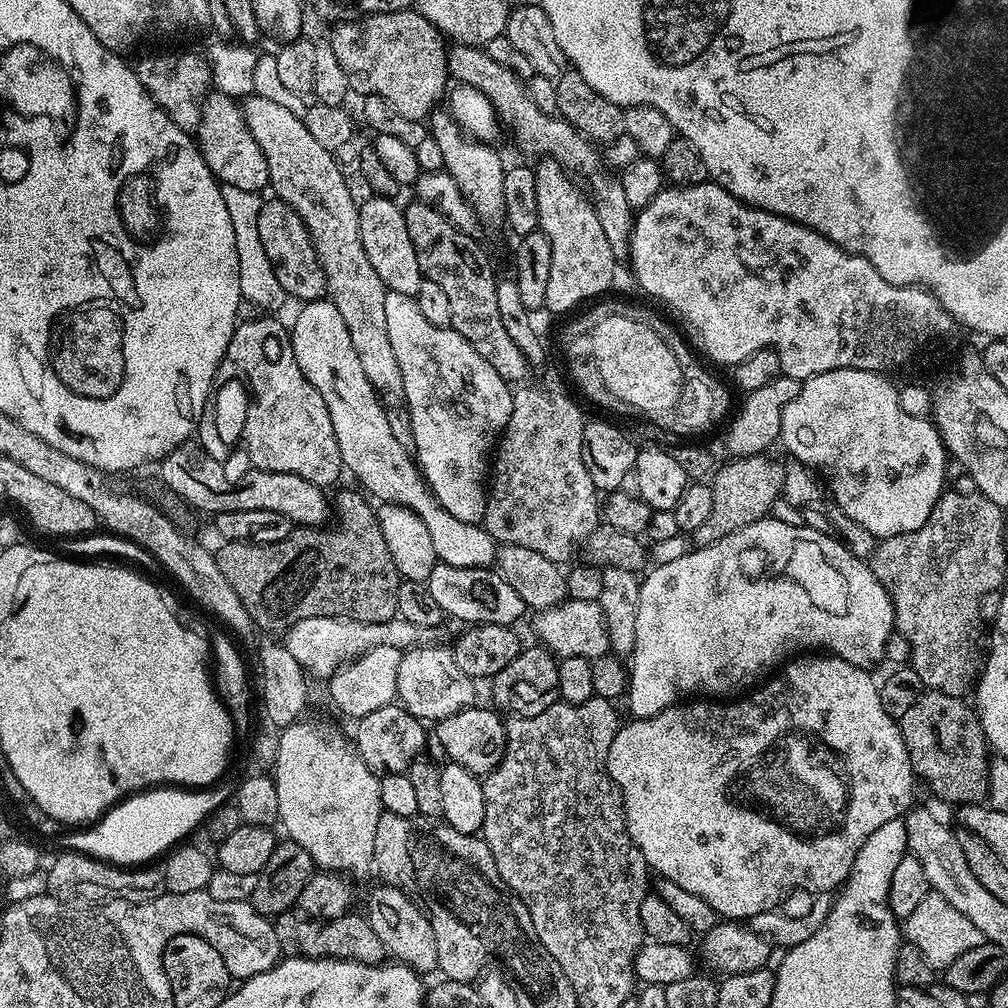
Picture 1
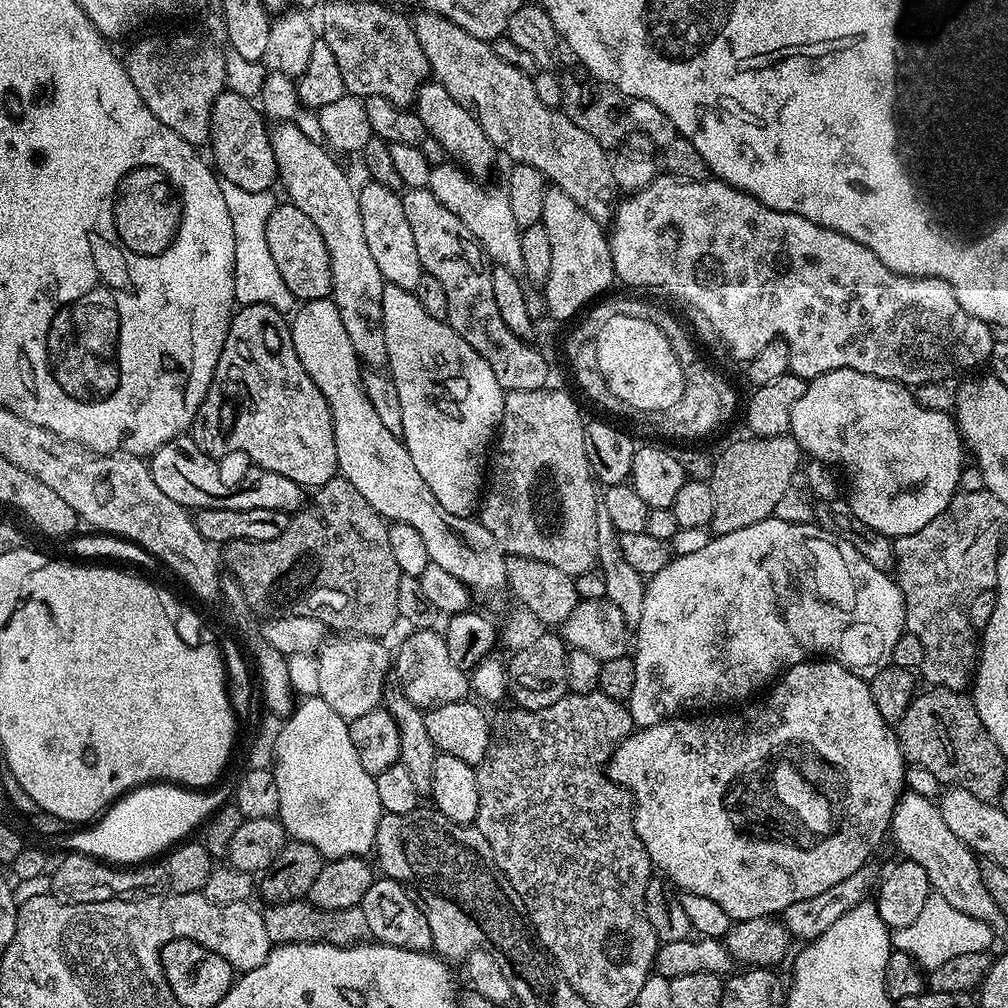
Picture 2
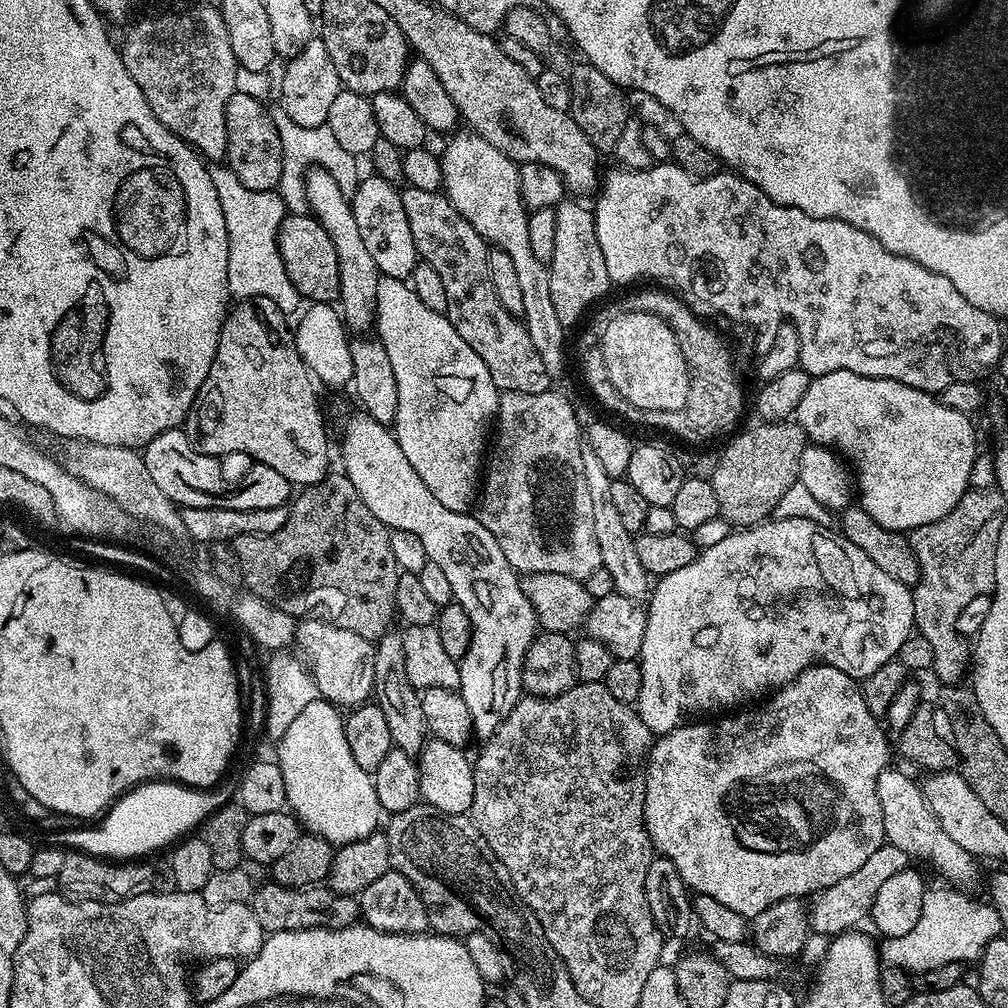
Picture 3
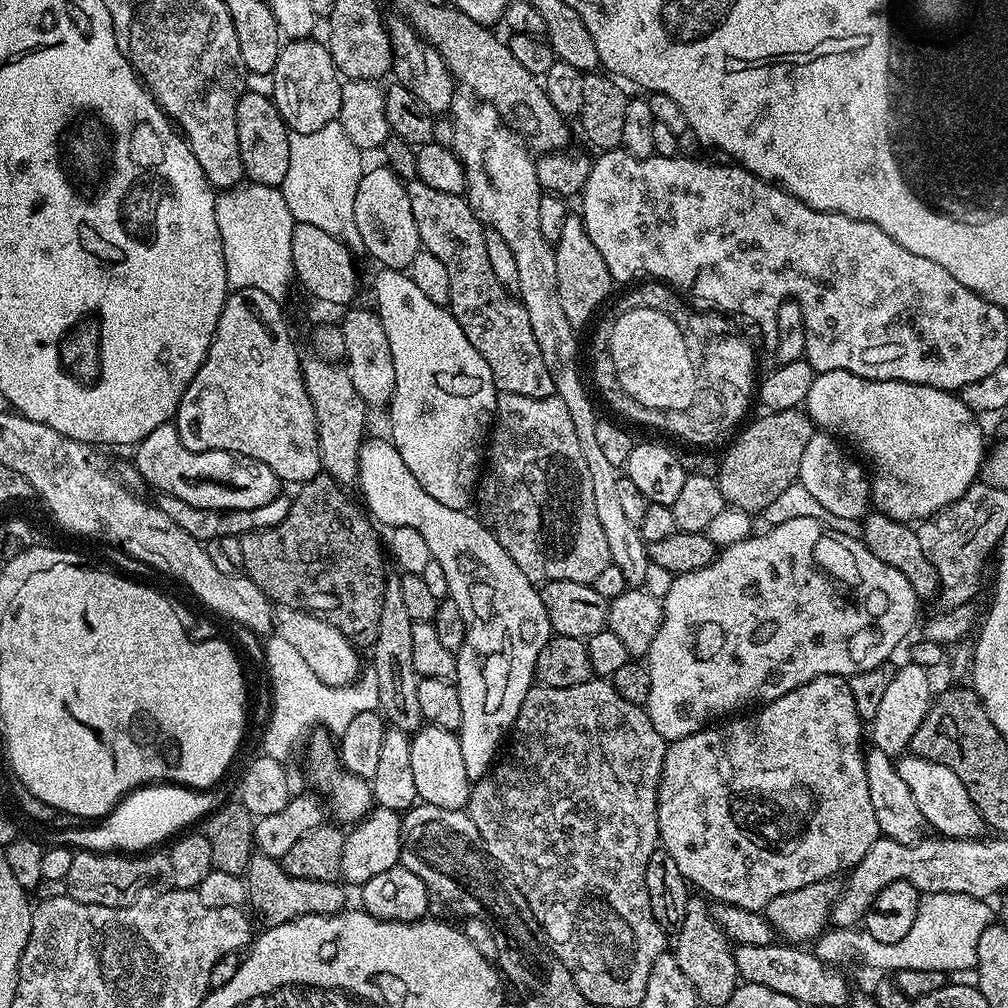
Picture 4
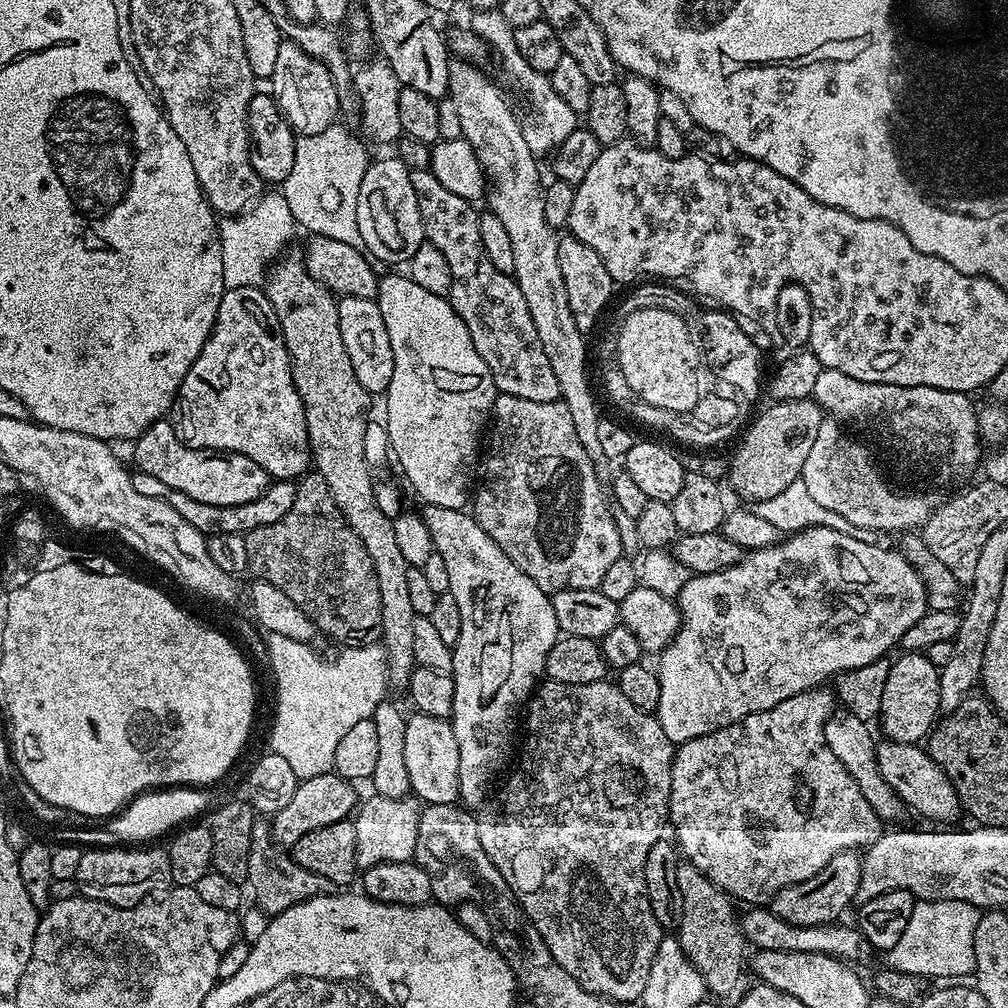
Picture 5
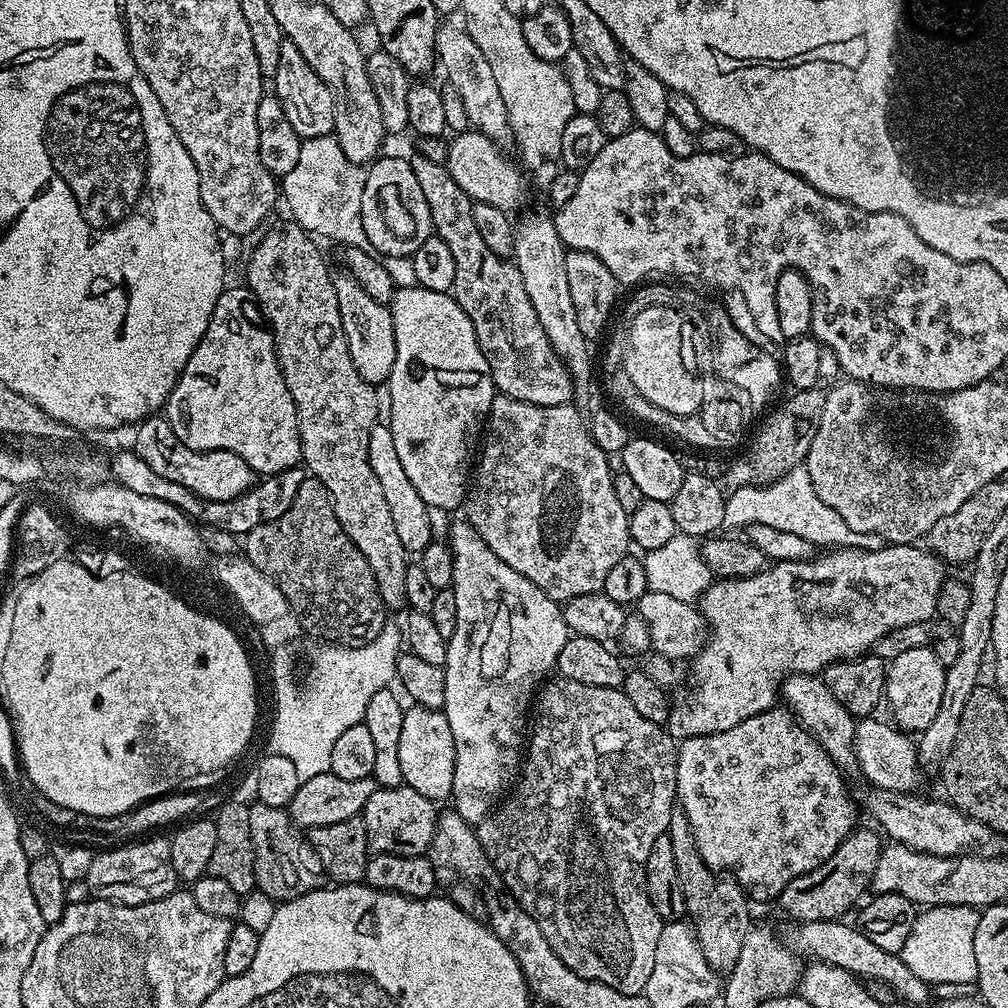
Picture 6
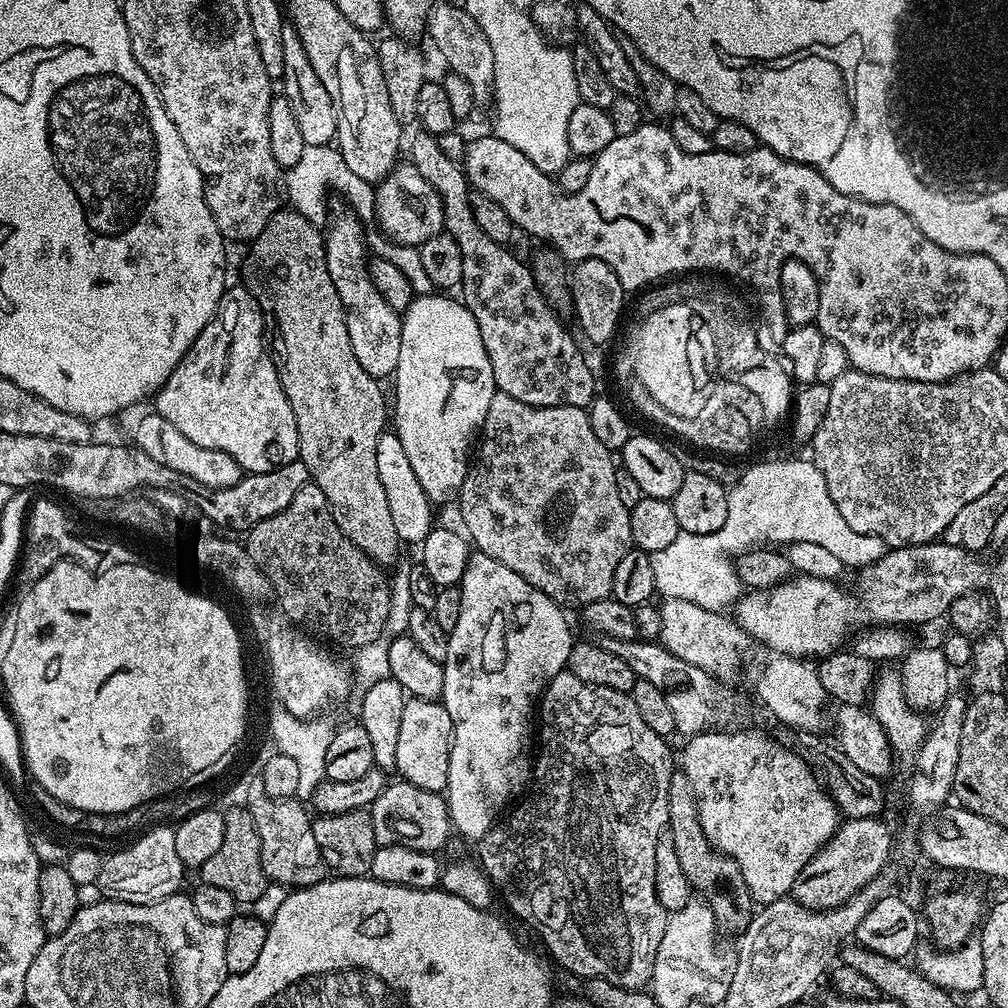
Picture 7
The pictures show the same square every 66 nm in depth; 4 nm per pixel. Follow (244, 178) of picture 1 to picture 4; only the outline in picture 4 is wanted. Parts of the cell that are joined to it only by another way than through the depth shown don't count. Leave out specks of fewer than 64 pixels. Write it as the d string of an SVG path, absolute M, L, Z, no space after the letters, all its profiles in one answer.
M245 90L238 98L236 111L238 126L238 150L242 158L245 177L251 183L265 184L268 187L280 186L290 167L290 129L284 123L282 114L276 109L272 97L263 97Z

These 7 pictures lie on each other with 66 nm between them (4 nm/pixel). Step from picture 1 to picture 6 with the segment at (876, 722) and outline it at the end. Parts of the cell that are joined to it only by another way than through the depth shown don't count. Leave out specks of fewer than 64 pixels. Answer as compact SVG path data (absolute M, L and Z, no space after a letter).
M773 706L762 714L754 714L742 722L738 722L738 726L730 726L730 730L725 732L681 740L676 749L676 798L678 807L686 814L686 818L690 822L690 830L694 834L698 854L702 854L706 864L716 869L717 872L733 876L753 901L775 901L782 894L782 890L786 890L786 886L790 886L790 882L794 882L794 878L806 874L822 862L826 862L826 858L830 858L830 854L834 854L837 846L857 827L858 805L850 788L848 792L847 786L844 785L844 780L846 780L845 775L828 757L823 746L812 737L807 728L801 726L799 720L784 706Z

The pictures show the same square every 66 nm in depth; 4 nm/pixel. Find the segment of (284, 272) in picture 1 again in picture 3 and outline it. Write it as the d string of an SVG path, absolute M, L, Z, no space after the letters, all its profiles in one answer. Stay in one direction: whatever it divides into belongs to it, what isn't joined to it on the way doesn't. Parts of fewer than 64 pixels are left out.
M305 213L285 215L277 230L277 250L281 252L282 265L301 298L318 304L339 301L338 253L334 250L334 242L330 242L330 234L326 234L315 216Z

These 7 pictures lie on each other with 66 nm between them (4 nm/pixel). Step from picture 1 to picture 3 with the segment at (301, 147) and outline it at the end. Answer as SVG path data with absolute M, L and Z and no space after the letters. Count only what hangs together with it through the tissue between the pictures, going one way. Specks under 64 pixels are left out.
M311 167L305 180L305 198L308 200L311 215L315 216L316 221L324 227L326 234L330 234L330 242L334 242L334 250L338 253L340 275L338 311L344 321L345 329L352 334L371 333L376 322L378 282L381 274L378 266L374 266L370 250L366 250L366 242L362 242L358 222L354 222L349 193L339 188L338 182L326 169Z

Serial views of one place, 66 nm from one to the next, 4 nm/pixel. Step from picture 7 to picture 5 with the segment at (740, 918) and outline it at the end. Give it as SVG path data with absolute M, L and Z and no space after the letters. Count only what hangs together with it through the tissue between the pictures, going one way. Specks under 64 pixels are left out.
M681 862L676 873L678 890L682 890L682 922L678 929L682 950L688 955L698 974L702 974L705 989L713 997L728 996L739 986L744 972L746 976L746 941L737 919L737 905L728 893L710 882L710 878L706 878L702 870L698 870L698 866Z

